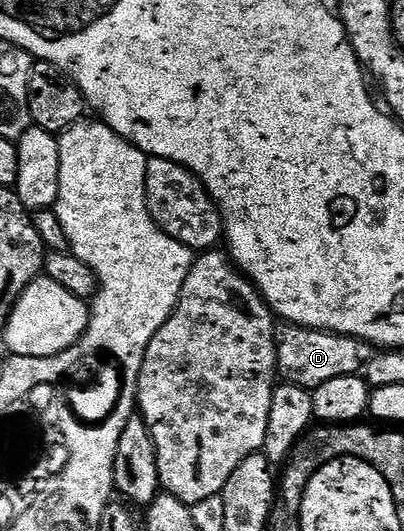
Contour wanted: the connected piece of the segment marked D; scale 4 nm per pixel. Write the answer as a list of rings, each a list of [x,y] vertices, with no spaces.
[[[285,325],[277,337],[277,374],[286,383],[315,388],[335,381],[335,377],[361,375],[375,354],[372,343],[350,335],[335,335],[331,331],[316,331],[310,327]]]

